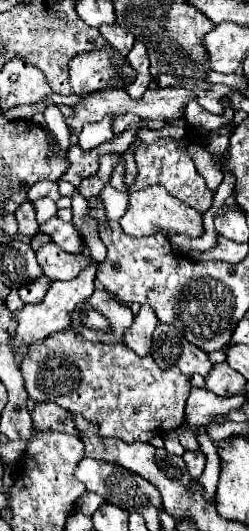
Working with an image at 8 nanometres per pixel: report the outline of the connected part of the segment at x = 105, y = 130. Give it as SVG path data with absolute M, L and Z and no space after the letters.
M113 115L105 117L103 121L99 123L93 123L93 125L85 125L79 133L79 147L83 151L91 151L95 149L97 145L105 143L105 141L113 141L115 139L115 133L113 133Z

